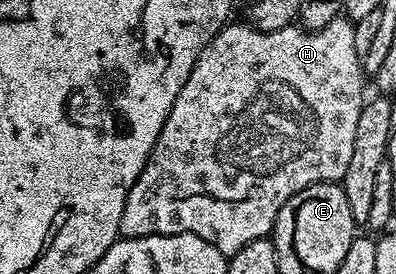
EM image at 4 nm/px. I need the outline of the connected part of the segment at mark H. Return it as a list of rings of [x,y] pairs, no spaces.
[[[342,16],[331,20],[327,28],[318,30],[306,30],[297,24],[290,24],[278,30],[256,30],[251,24],[244,25],[226,24],[202,45],[199,60],[195,68],[191,68],[191,76],[187,76],[187,84],[183,84],[179,96],[175,96],[175,104],[159,132],[155,148],[150,152],[139,180],[135,180],[127,196],[127,204],[123,208],[121,217],[120,237],[142,238],[152,234],[194,234],[207,240],[207,244],[215,244],[215,248],[219,248],[221,254],[231,256],[239,252],[239,248],[255,240],[269,238],[272,235],[275,220],[279,216],[279,208],[283,208],[283,204],[287,204],[287,200],[295,196],[295,192],[303,192],[303,188],[316,182],[340,183],[347,172],[347,164],[351,160],[351,151],[355,144],[355,128],[359,121],[359,112],[367,101],[365,94],[367,75],[363,69],[363,55],[355,52],[353,23]]]

